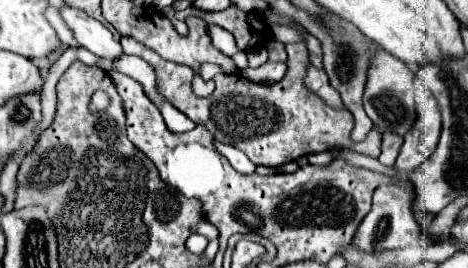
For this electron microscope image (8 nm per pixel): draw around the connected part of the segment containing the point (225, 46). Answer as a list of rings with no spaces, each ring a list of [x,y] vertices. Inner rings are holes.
[[[208,26],[208,32],[210,32],[210,38],[212,38],[212,42],[214,42],[214,46],[220,50],[220,52],[224,52],[226,56],[234,56],[236,54],[236,50],[232,52],[232,40],[234,40],[234,36],[228,32],[228,30],[224,30],[224,28],[220,28],[220,26]]]

